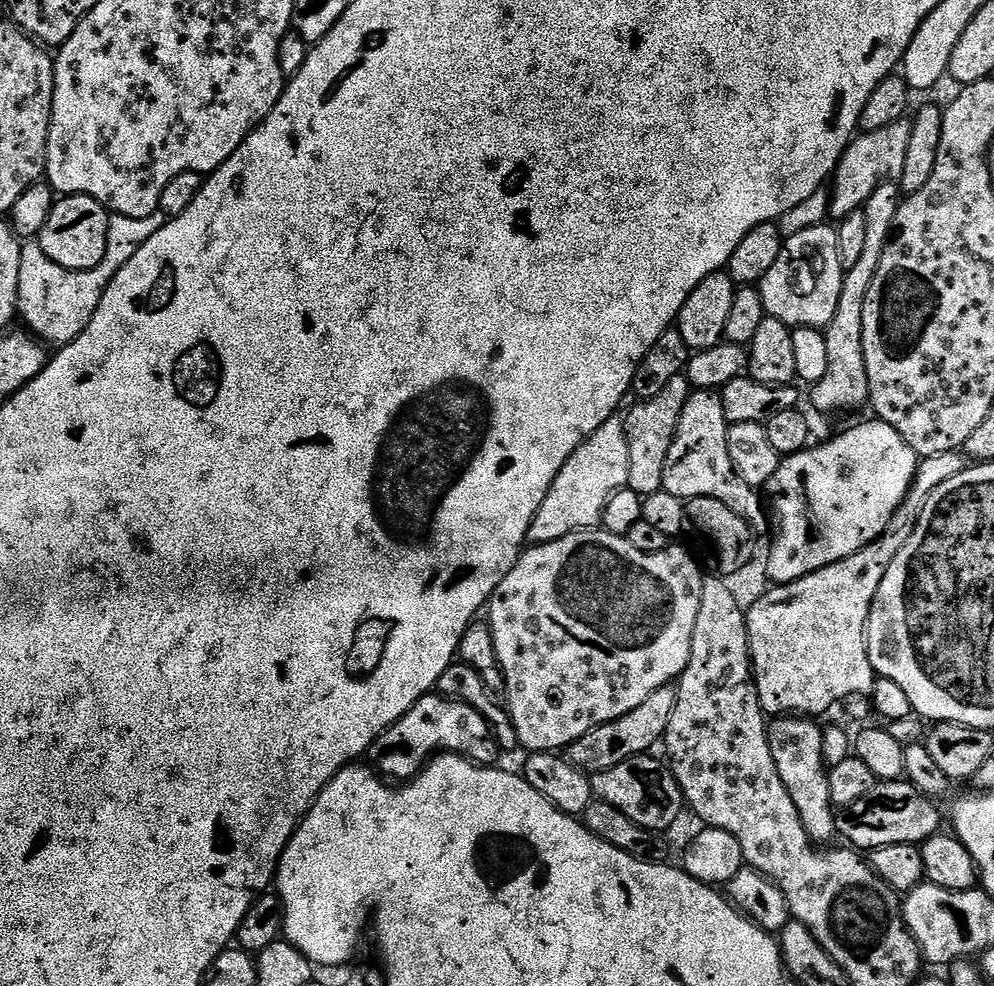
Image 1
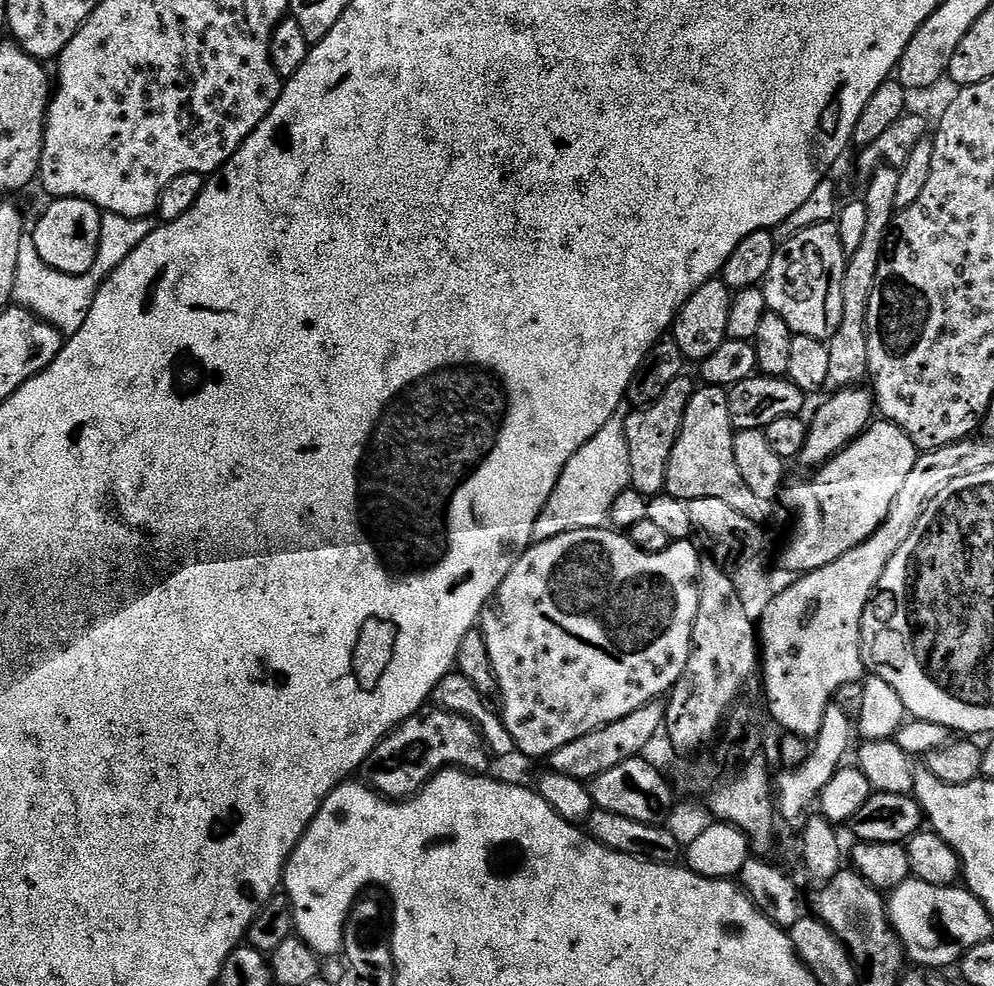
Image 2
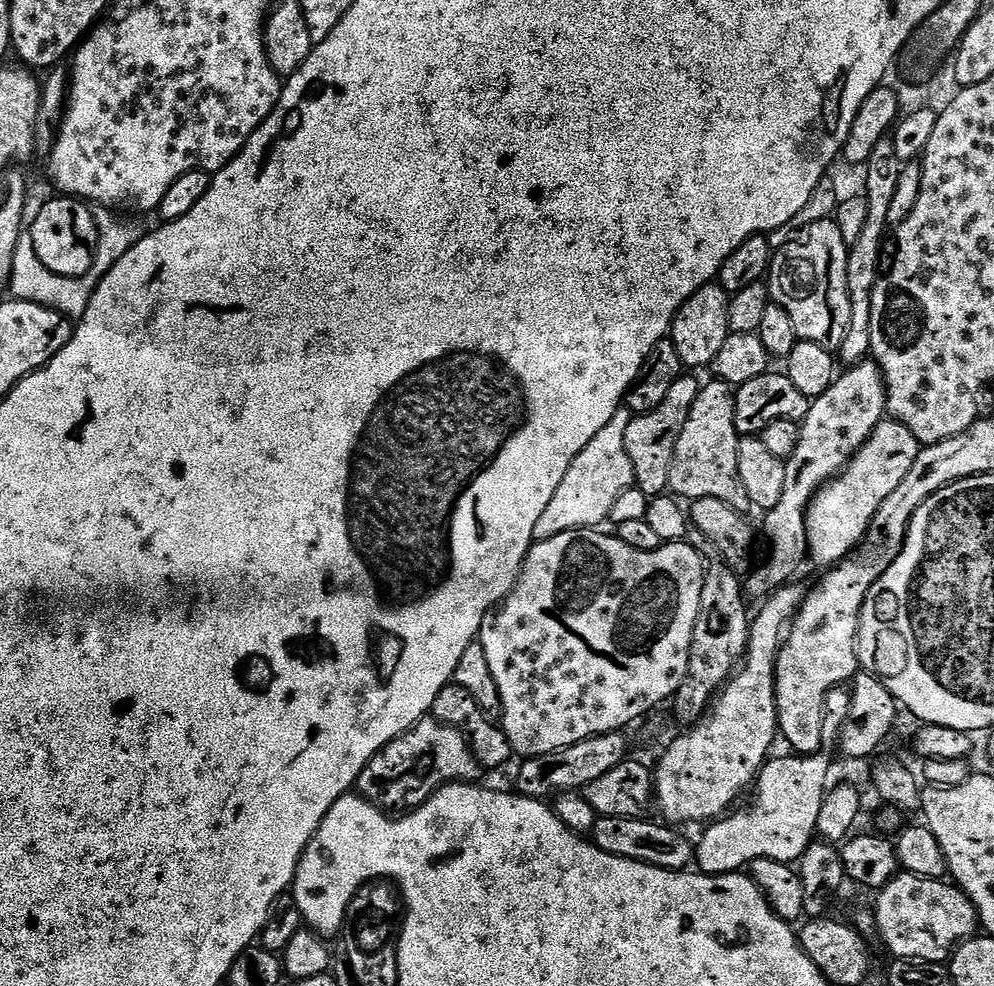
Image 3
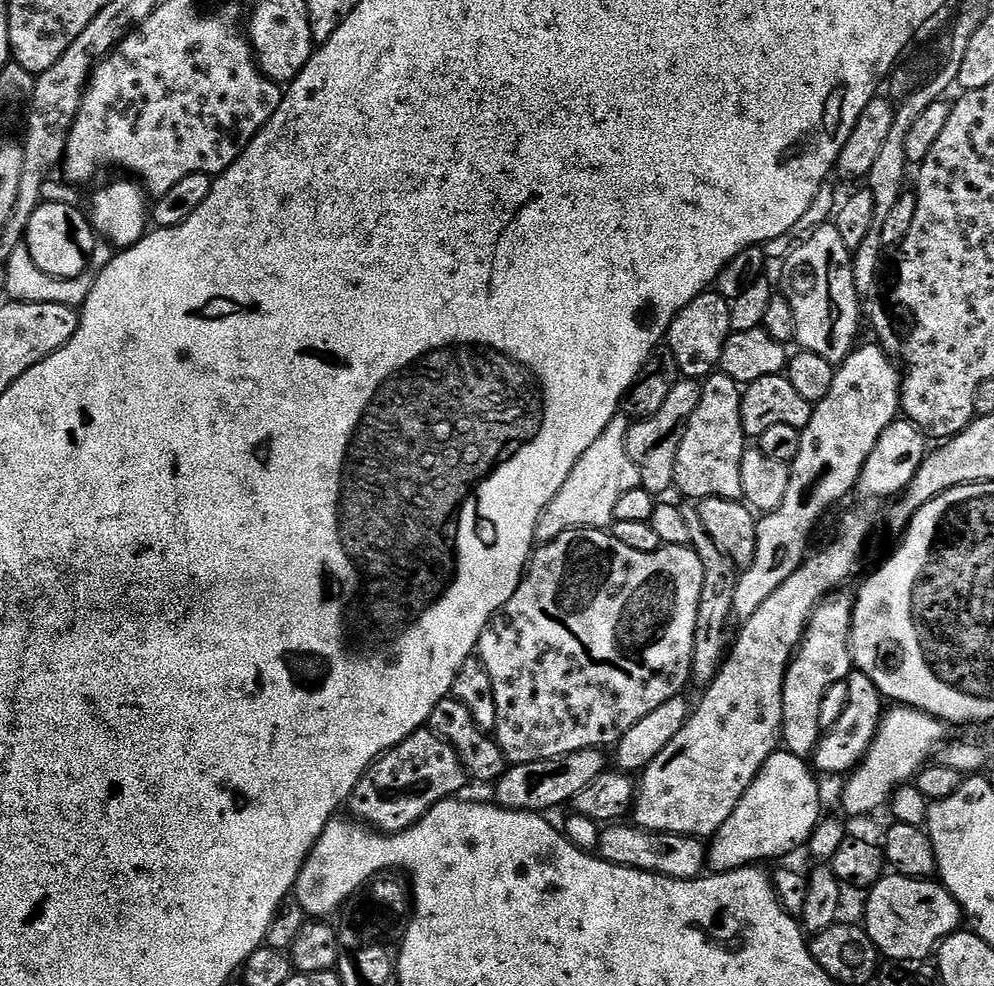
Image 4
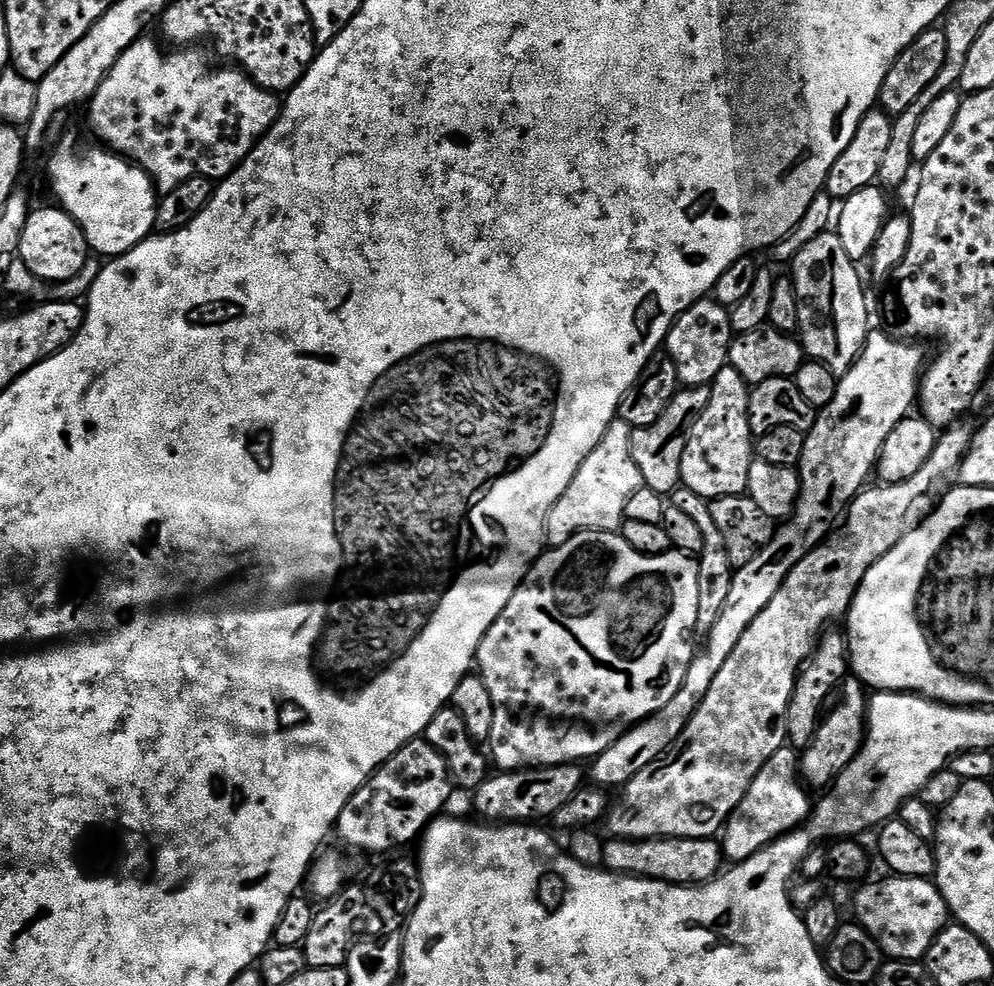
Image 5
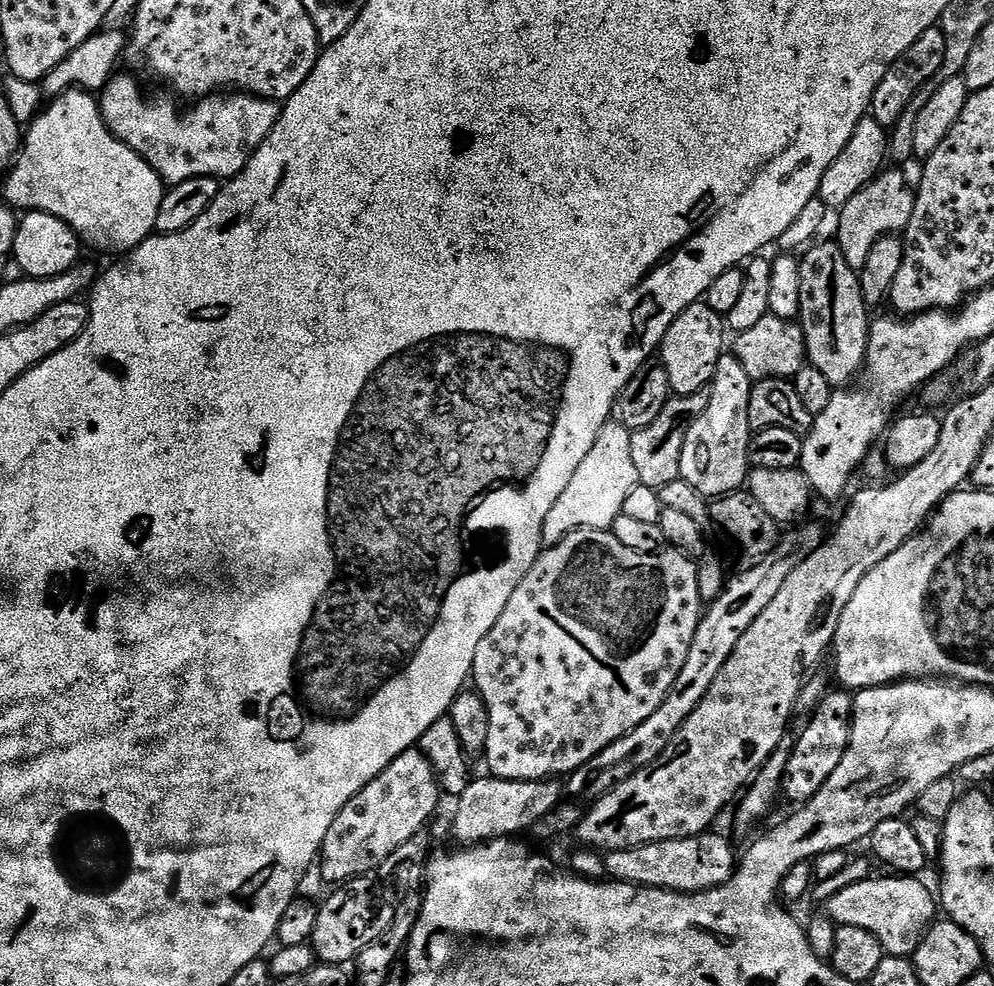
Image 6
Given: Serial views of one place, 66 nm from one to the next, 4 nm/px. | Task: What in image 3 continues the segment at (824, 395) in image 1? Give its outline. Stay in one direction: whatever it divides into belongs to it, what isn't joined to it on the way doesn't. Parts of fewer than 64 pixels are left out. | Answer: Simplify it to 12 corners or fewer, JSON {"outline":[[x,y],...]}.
{"outline":[[894,142],[874,146],[864,176],[866,226],[848,250],[850,330],[844,366],[871,353],[872,291],[882,271],[902,161]]}

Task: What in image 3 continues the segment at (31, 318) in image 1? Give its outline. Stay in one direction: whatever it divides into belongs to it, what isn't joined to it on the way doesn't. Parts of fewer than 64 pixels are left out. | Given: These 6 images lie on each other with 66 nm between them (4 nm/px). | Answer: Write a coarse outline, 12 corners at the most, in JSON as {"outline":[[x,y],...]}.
{"outline":[[115,211],[98,216],[94,262],[54,274],[32,249],[14,250],[11,295],[69,318],[84,316],[101,278],[140,241]]}

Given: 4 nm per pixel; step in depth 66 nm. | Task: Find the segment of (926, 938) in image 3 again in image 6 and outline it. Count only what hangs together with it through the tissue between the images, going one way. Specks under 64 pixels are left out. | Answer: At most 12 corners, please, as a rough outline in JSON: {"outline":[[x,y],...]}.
{"outline":[[884,874],[826,903],[889,956],[911,957],[938,916],[920,878]]}

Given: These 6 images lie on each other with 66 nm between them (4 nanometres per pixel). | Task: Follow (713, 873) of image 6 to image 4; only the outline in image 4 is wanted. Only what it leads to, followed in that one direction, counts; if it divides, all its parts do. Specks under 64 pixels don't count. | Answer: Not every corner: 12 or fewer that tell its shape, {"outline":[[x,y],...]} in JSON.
{"outline":[[601,827],[596,852],[611,864],[697,879],[703,839]]}

